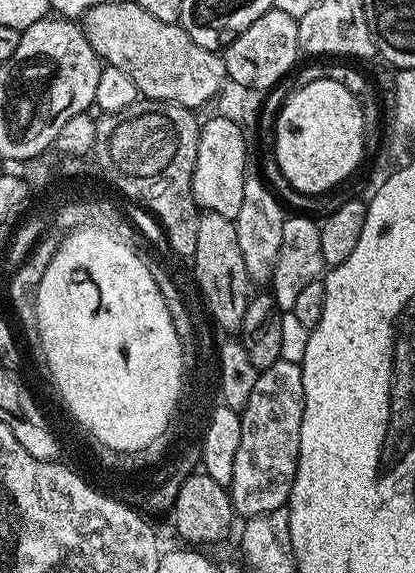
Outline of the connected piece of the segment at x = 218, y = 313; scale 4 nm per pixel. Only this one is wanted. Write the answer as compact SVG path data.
M203 211L196 226L196 254L192 258L192 264L198 292L202 295L211 318L222 327L223 333L241 333L242 322L248 315L246 291L252 288L252 281L246 275L244 254L240 254L237 223L215 212Z

